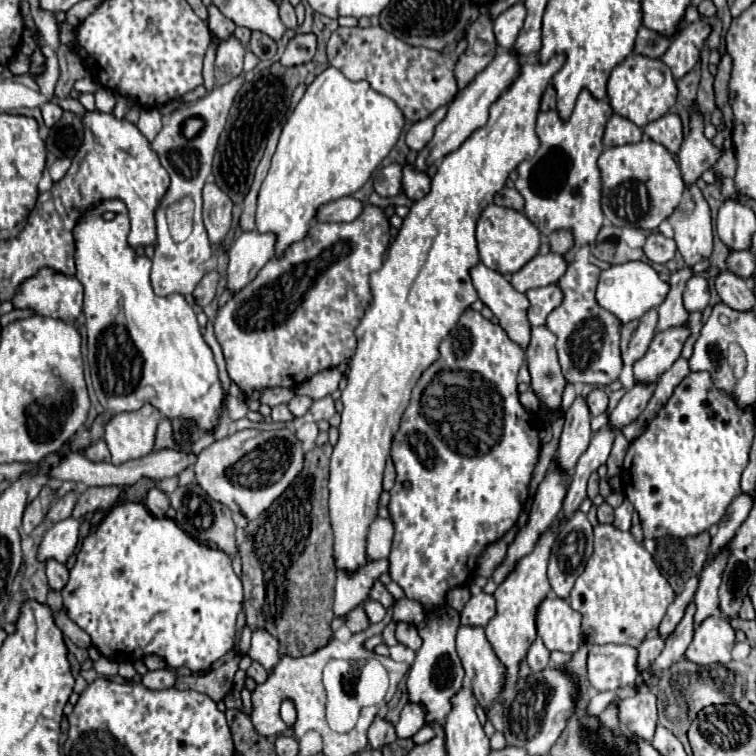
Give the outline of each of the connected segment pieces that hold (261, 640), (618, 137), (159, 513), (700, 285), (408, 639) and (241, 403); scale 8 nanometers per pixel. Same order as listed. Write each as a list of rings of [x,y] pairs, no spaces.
[[[256,628],[252,632],[252,646],[248,656],[256,662],[260,662],[268,672],[270,668],[274,668],[274,664],[278,662],[280,656],[280,648],[278,648],[278,640],[264,628]]]
[[[612,114],[606,124],[602,144],[604,148],[612,148],[612,146],[630,144],[630,142],[640,142],[640,138],[642,138],[642,130],[636,124],[632,124],[630,120],[618,114]]]
[[[152,488],[146,496],[146,508],[156,516],[156,518],[164,518],[166,510],[170,508],[170,500],[168,496],[160,490],[160,488]]]
[[[694,274],[684,288],[684,308],[688,312],[702,312],[710,302],[710,292],[708,292],[708,282],[704,276]]]
[[[398,622],[396,624],[396,638],[400,644],[412,648],[412,650],[418,650],[420,644],[422,644],[422,638],[418,636],[418,630],[414,624],[410,622]]]
[[[230,382],[228,402],[226,402],[226,414],[228,418],[232,420],[238,420],[238,418],[244,418],[248,412],[248,402],[246,402],[246,396],[240,392],[240,388]]]

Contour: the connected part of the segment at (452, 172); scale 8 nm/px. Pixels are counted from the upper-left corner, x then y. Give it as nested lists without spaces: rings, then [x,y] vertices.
[[[566,54],[552,56],[546,64],[542,62],[524,62],[520,64],[520,72],[510,88],[490,106],[490,118],[486,126],[472,132],[458,150],[444,156],[436,176],[432,178],[430,192],[414,202],[410,214],[404,218],[404,224],[392,242],[388,256],[380,270],[372,272],[370,288],[372,302],[362,316],[356,338],[358,348],[350,362],[348,386],[342,392],[342,422],[338,426],[340,436],[334,446],[330,458],[330,478],[328,478],[328,510],[330,524],[334,530],[334,560],[336,568],[346,574],[356,572],[360,566],[368,564],[370,558],[366,554],[366,536],[370,524],[378,518],[378,502],[382,494],[382,472],[386,458],[390,454],[392,438],[400,426],[402,414],[410,404],[410,392],[420,380],[422,372],[438,358],[438,344],[448,336],[464,310],[470,308],[474,300],[478,300],[476,290],[470,280],[470,268],[480,262],[476,248],[476,222],[482,210],[492,202],[494,194],[504,188],[508,174],[522,162],[534,156],[538,150],[538,136],[534,132],[540,98],[550,84],[552,76],[566,62]]]

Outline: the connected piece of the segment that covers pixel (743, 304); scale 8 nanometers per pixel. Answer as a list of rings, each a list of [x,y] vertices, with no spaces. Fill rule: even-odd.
[[[726,268],[716,274],[716,292],[722,298],[722,302],[730,304],[730,308],[738,310],[754,308],[754,292],[746,288],[744,280],[738,274]]]

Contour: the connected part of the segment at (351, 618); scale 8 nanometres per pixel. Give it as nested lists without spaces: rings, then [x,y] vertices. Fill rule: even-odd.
[[[362,606],[352,608],[352,610],[346,614],[344,624],[350,628],[350,632],[362,632],[362,630],[366,630],[366,628],[370,626],[368,616],[366,616],[366,612],[364,612]]]

